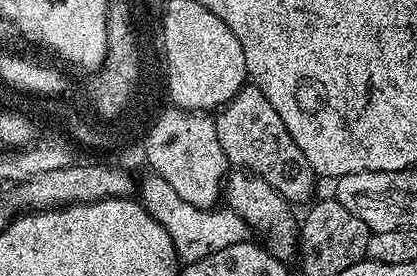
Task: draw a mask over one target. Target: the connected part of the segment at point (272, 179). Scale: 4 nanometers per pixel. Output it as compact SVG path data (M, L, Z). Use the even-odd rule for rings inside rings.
M244 84L224 106L219 107L214 115L217 128L217 141L225 152L232 167L255 174L265 184L269 184L288 203L303 202L315 190L317 175L315 169L305 160L305 152L297 148L293 136L281 124L277 108L265 100L265 92L253 84Z

